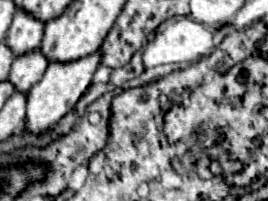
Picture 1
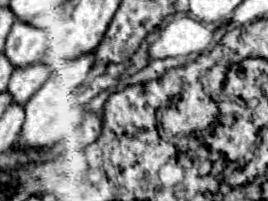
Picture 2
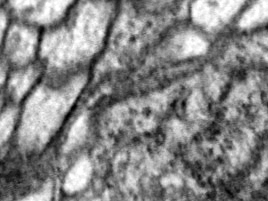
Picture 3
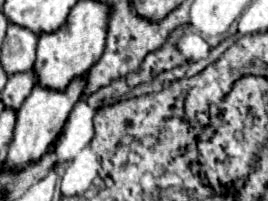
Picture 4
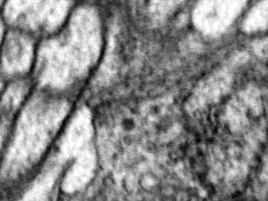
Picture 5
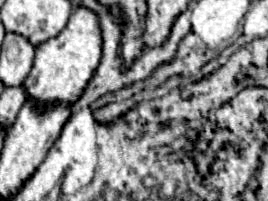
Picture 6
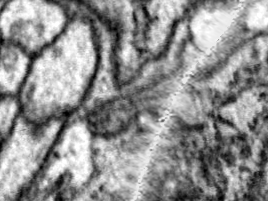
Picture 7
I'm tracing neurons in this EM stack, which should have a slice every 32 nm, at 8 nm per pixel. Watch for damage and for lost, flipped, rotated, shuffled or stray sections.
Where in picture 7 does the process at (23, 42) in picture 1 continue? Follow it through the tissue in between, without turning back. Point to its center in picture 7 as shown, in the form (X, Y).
(13, 65)

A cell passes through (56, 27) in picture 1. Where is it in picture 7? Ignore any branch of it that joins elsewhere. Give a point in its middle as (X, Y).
(57, 84)

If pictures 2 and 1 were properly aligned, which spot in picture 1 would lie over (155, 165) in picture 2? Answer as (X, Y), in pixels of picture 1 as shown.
(156, 171)

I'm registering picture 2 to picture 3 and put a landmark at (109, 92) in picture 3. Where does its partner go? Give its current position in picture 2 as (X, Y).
(108, 86)

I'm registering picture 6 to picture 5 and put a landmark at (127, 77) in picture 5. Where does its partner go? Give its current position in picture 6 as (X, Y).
(127, 77)

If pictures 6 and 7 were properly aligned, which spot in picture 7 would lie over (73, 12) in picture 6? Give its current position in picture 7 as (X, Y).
(70, 17)

